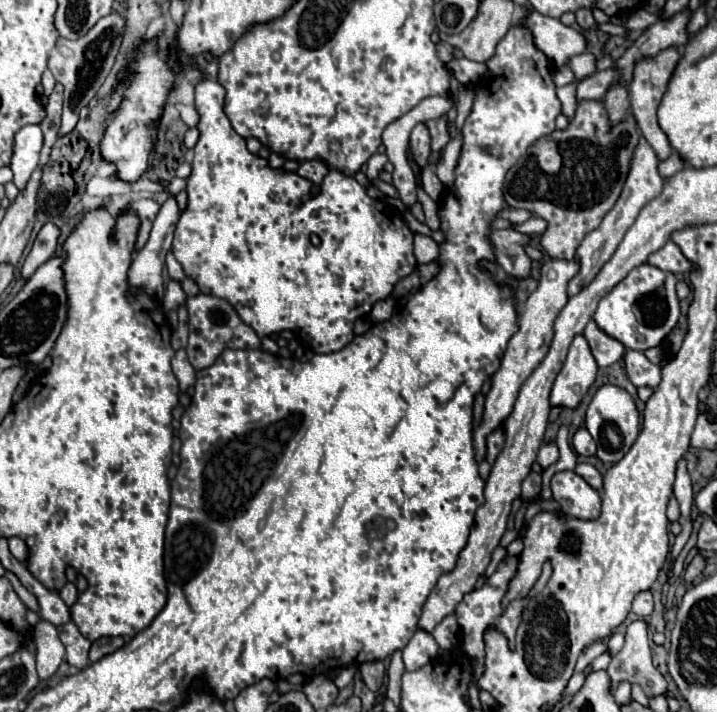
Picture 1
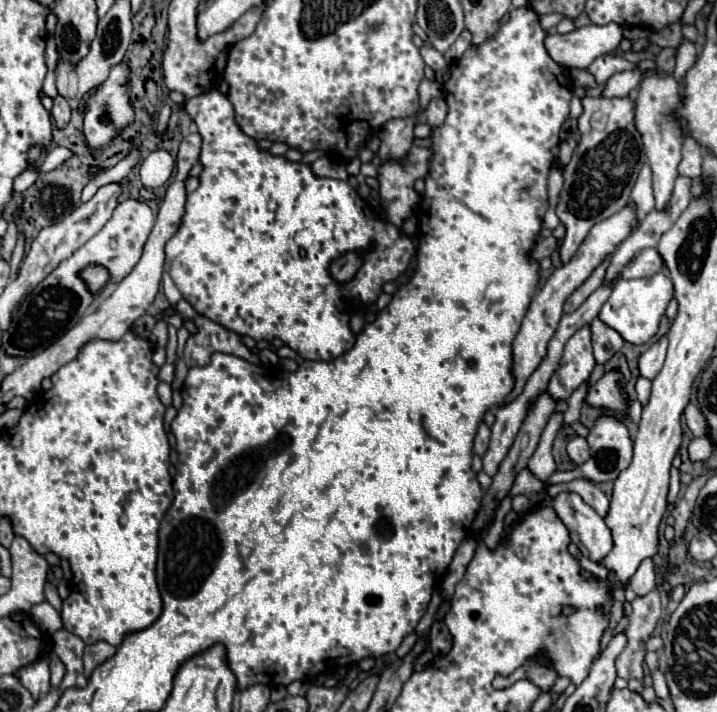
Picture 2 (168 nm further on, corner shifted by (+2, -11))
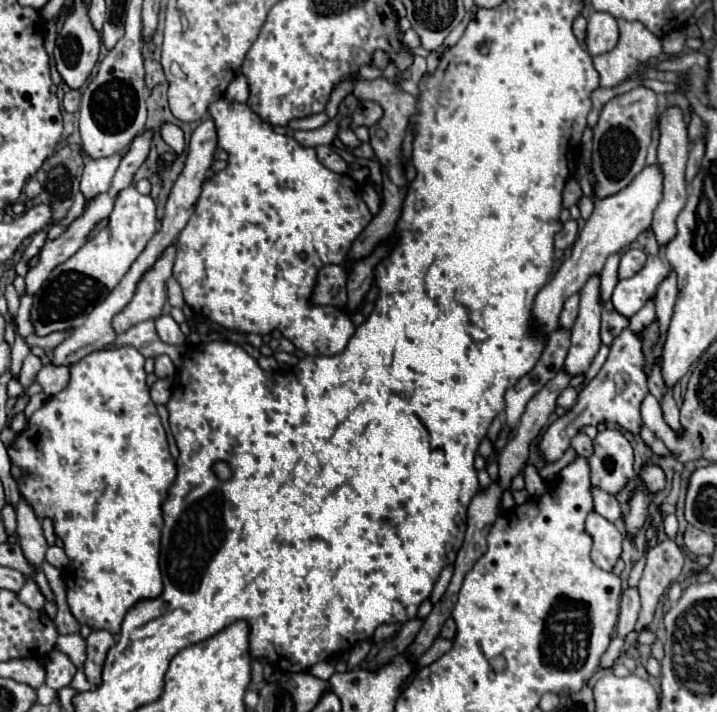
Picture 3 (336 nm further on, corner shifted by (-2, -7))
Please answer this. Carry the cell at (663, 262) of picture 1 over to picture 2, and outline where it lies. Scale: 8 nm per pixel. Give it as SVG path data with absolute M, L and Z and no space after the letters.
M644 249L640 251L634 261L630 261L624 271L622 271L622 277L624 279L640 279L640 277L650 277L650 275L656 275L658 271L664 269L664 263L662 263L662 255L658 255L656 249Z

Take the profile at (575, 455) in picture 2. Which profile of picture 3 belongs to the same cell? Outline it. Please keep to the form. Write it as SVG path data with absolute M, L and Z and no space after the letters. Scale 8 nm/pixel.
M578 433L574 439L572 439L572 449L582 455L582 457L590 457L592 455L592 439L586 435L586 433Z

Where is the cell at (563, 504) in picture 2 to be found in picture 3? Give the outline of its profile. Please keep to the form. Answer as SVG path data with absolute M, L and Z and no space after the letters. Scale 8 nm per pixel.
M592 511L586 519L586 531L592 537L592 561L604 571L612 571L622 553L622 533L614 523Z

